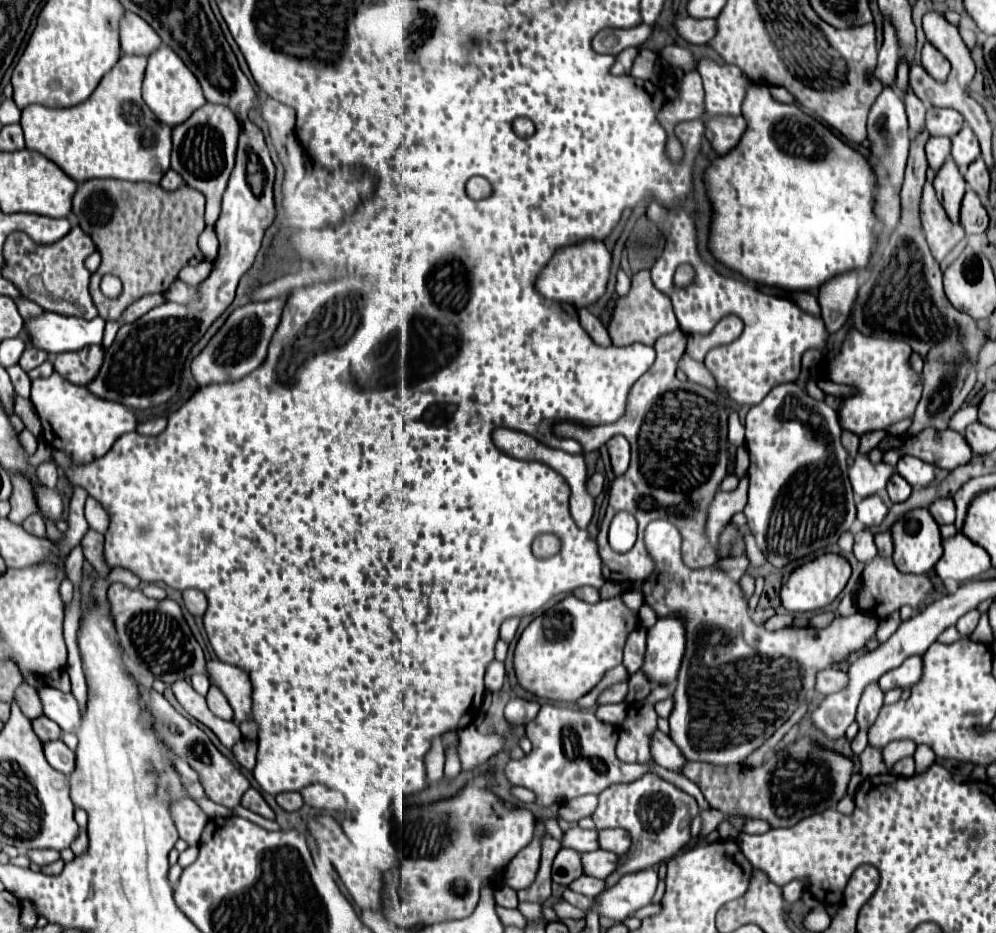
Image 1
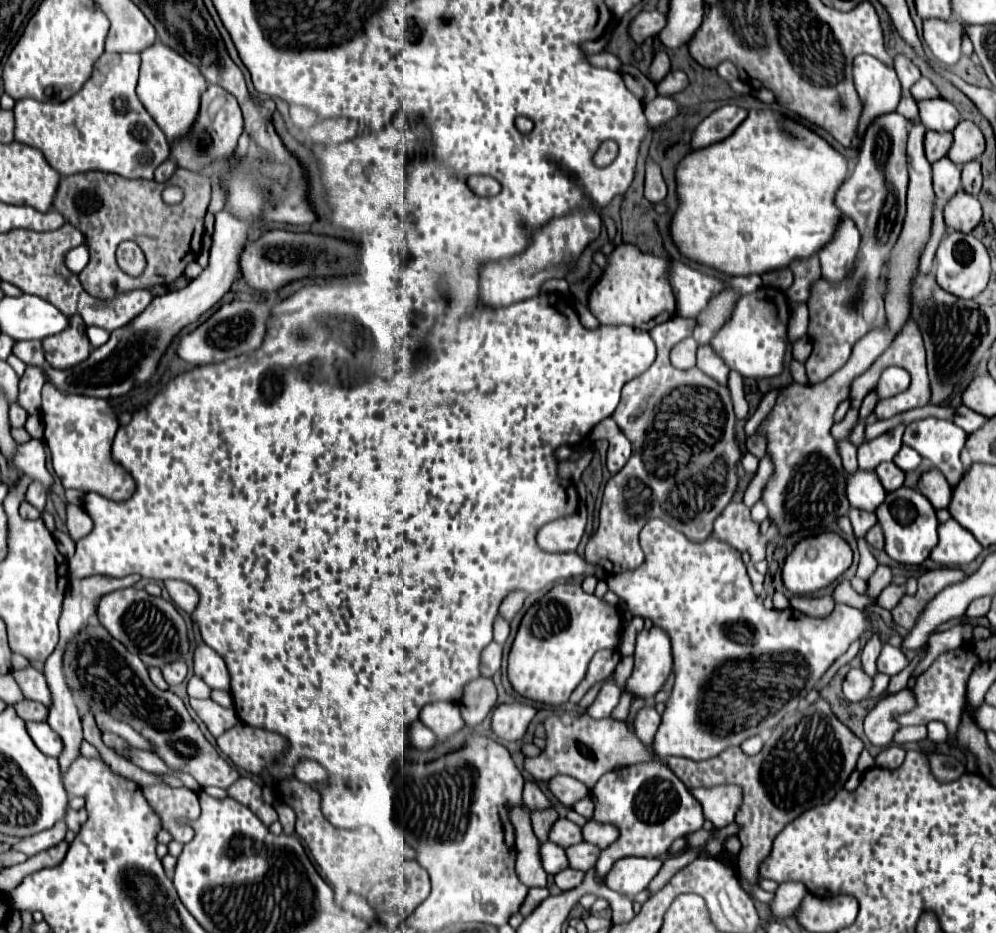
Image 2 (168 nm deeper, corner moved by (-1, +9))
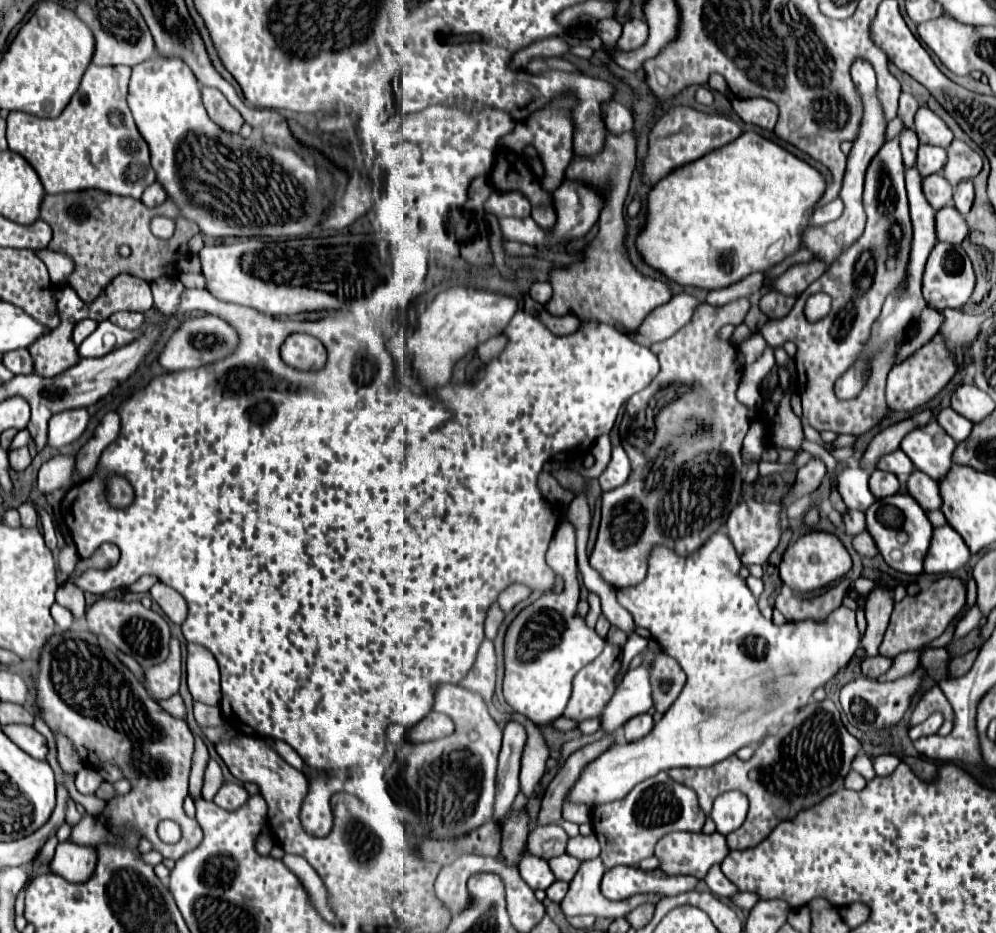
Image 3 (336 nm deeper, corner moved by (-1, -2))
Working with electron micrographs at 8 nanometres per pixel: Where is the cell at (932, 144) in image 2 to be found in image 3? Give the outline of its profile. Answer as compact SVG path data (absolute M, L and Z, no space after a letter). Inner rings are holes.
M920 145L918 147L918 159L916 159L916 169L922 177L928 177L932 173L942 171L946 163L946 149L942 147L932 147L932 145Z

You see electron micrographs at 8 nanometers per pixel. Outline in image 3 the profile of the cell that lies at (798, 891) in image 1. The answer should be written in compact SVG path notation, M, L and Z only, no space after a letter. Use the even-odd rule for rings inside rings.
M734 893L734 895L730 897L730 901L732 901L732 905L750 911L750 909L758 903L758 897L756 897L754 893Z

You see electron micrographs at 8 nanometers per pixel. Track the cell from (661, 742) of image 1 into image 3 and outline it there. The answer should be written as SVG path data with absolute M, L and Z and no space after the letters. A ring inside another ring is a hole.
M650 713L636 715L624 725L624 737L626 737L626 741L638 741L638 739L646 737L652 731L652 727L654 727L654 721L652 721Z

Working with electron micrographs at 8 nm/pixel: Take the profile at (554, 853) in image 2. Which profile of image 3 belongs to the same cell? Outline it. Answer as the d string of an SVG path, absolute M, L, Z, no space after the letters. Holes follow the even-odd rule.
M524 855L524 859L518 863L518 871L532 891L548 889L556 881L556 877L550 873L548 861L538 859L534 855Z

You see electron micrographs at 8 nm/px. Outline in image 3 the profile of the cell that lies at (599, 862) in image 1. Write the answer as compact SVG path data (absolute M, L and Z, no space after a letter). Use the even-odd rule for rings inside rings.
M562 855L562 857L554 857L548 861L550 865L550 871L554 873L554 877L558 881L570 881L574 877L574 873L578 871L578 865L580 861L576 857L570 857L570 855Z

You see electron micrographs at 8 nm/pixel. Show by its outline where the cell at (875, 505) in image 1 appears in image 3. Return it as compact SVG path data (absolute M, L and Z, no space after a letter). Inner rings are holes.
M846 467L842 473L838 473L836 489L848 509L866 511L870 503L874 503L874 495L868 489L868 477L870 475L860 467L856 469Z

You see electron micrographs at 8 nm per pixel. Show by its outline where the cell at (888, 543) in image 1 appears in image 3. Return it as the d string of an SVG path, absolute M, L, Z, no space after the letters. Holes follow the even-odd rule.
M868 531L858 533L858 535L852 539L852 545L854 545L854 549L858 551L858 555L862 555L862 557L874 557L874 555L878 553L878 549L876 549L876 545L874 545L874 539L870 537Z

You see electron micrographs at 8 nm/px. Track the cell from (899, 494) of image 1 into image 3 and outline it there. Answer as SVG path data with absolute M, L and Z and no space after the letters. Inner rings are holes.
M876 469L870 475L870 491L876 499L894 495L894 493L898 493L898 489L900 489L900 483L898 483L898 477L894 477L894 473L884 473L884 471Z

